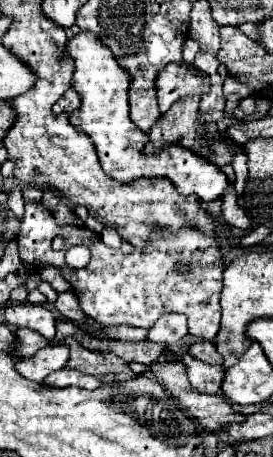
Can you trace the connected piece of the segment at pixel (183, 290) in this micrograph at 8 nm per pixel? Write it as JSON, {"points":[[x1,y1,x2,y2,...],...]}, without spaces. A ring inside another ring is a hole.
{"points":[[26,202,26,212,22,218,22,230,16,236,20,250,20,260,28,268,56,266,60,274,72,284,74,294,80,300,86,316,94,318,98,324,128,324,150,328,160,316,178,312,186,314,190,334,198,340,214,340,220,330,220,300,222,290,222,242,198,234,198,230,182,230,182,234,164,234,162,238,150,238,144,248,130,246,122,242,118,250,108,248,100,236,88,228,80,226,60,226,54,218,36,218,32,210,36,204],[54,236,64,236,64,248,56,252,52,248],[70,246,86,246,92,252,92,260,86,268,74,270,64,262,64,254]]}

